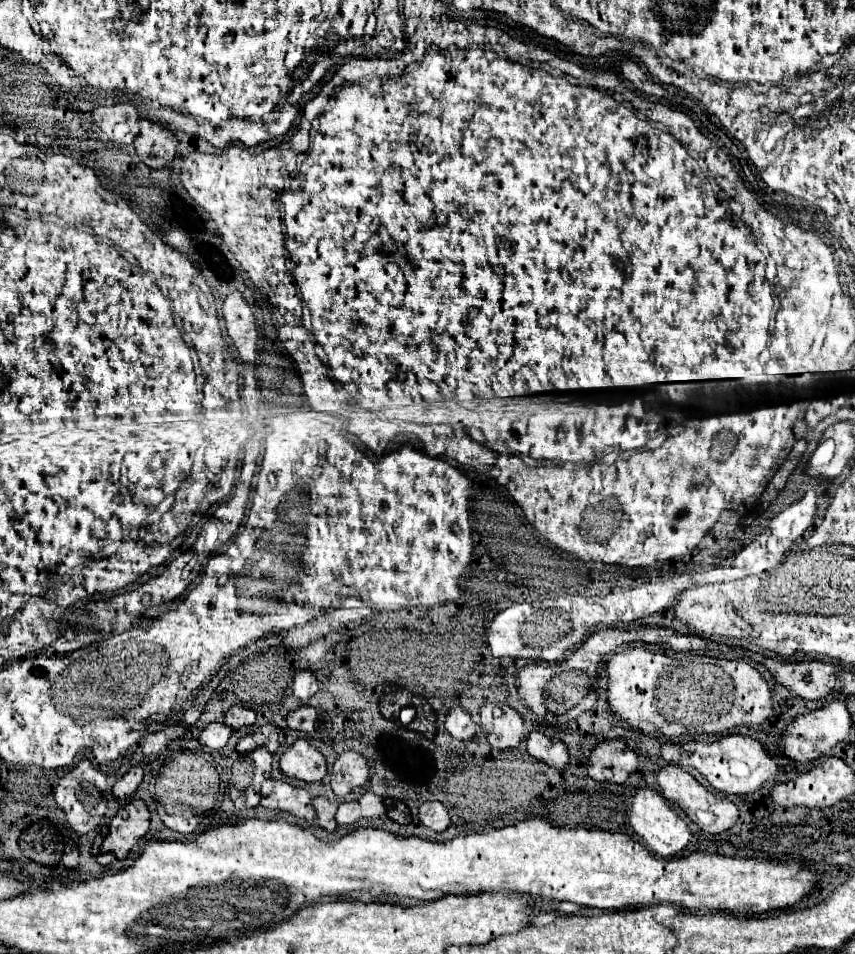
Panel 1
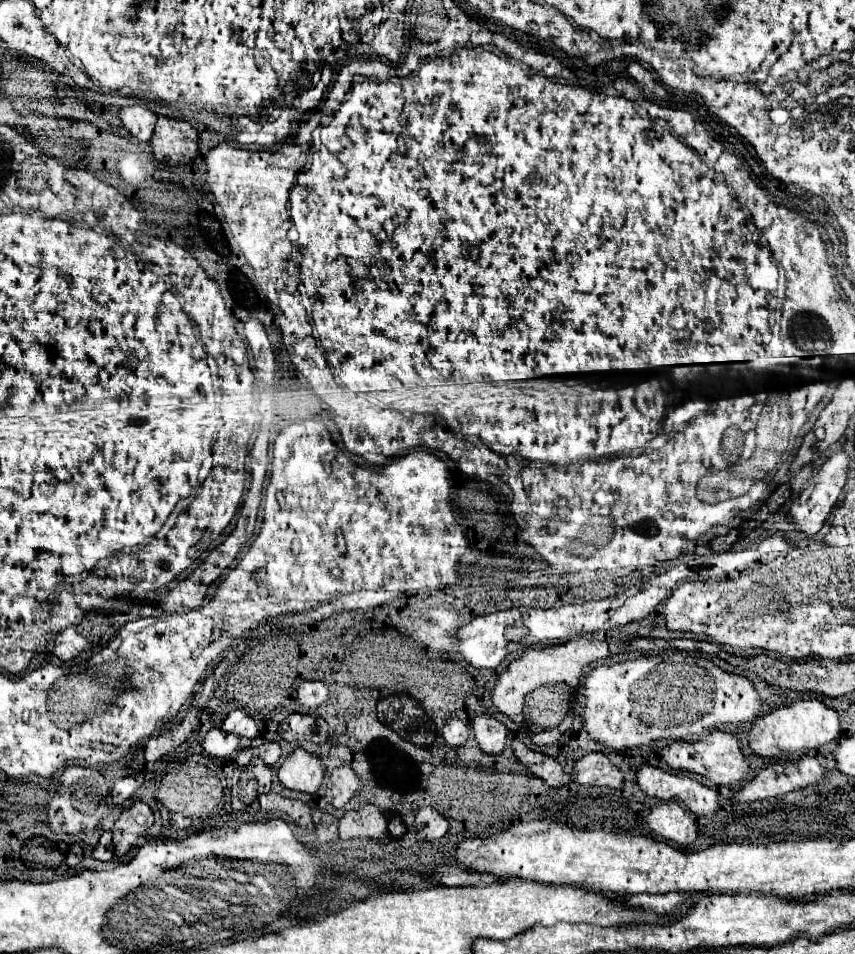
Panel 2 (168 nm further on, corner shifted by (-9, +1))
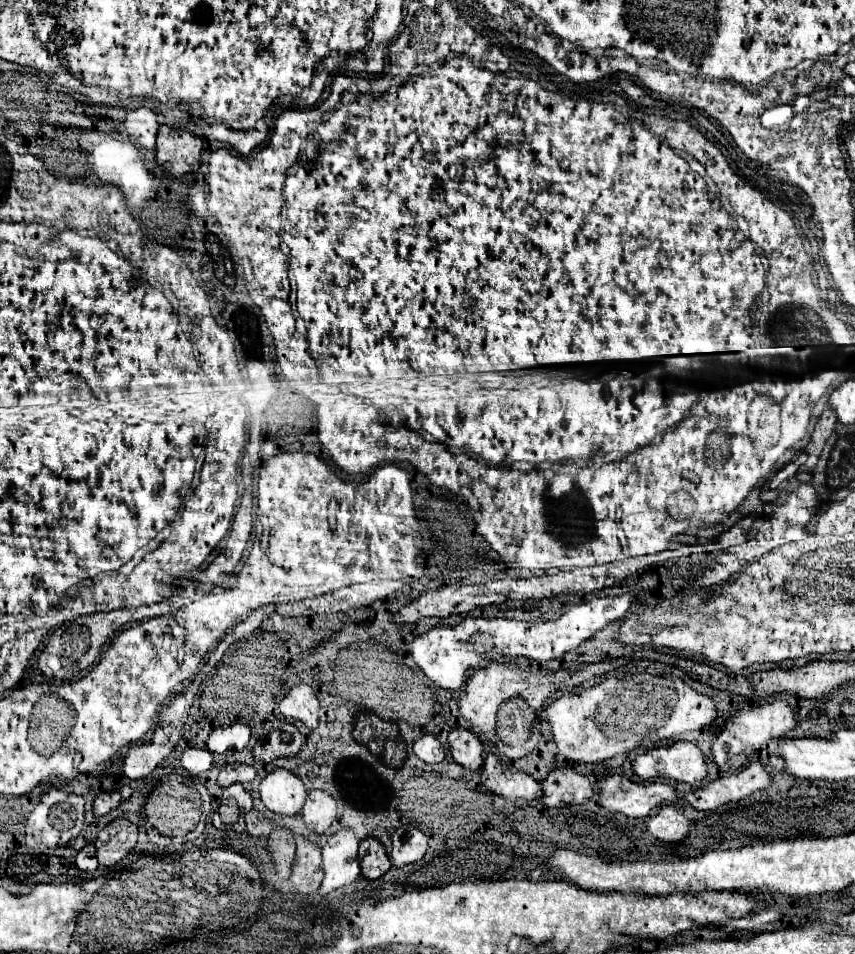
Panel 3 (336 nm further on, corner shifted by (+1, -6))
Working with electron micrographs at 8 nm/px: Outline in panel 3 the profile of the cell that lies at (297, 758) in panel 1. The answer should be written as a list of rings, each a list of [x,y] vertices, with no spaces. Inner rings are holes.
[[[277,768],[269,772],[261,780],[259,792],[263,804],[279,814],[297,814],[301,812],[307,800],[307,790],[301,778],[285,768]]]

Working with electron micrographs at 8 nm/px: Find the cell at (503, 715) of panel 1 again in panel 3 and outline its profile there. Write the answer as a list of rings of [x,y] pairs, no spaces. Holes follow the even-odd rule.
[[[465,728],[451,730],[449,750],[455,762],[459,762],[465,768],[477,770],[479,766],[483,766],[483,742],[471,730],[465,730]]]

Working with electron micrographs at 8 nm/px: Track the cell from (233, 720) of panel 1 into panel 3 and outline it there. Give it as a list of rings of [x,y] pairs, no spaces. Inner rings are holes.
[[[231,724],[231,726],[217,726],[213,728],[207,750],[215,754],[225,754],[229,750],[243,750],[251,738],[251,730],[245,724]]]

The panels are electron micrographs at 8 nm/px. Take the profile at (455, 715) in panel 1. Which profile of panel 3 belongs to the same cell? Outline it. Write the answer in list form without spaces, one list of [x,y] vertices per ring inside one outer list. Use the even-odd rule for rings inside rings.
[[[425,734],[423,738],[419,738],[415,742],[413,750],[427,764],[437,764],[437,762],[441,762],[445,758],[445,748],[439,742],[439,738],[433,736],[433,734]]]

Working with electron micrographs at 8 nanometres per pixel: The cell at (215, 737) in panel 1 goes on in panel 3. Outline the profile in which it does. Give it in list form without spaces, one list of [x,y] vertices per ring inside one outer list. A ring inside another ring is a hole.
[[[187,748],[181,756],[181,768],[195,778],[213,768],[213,754],[205,748]]]

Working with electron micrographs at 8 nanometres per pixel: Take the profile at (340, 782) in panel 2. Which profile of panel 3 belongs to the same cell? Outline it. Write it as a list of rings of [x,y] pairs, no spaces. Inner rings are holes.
[[[311,790],[307,796],[307,802],[303,806],[303,820],[305,824],[315,832],[325,832],[331,822],[335,820],[337,804],[335,798],[329,792],[323,790]]]

